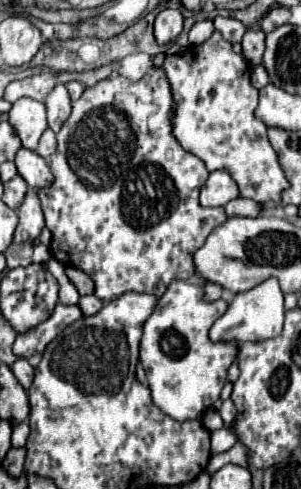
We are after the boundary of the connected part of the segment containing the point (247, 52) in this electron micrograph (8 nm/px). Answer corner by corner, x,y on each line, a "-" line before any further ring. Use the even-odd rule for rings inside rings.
247,30
245,36
243,36
243,58
251,64
251,66
257,66
261,64
261,58
263,58
263,52
265,52
265,32
257,30

